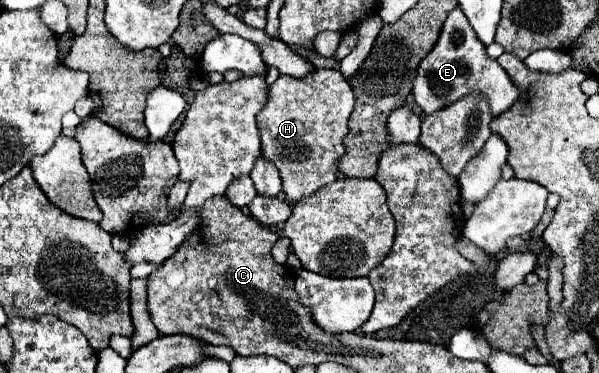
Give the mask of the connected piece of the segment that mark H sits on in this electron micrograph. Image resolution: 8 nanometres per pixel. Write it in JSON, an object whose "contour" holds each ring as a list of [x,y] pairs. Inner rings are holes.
{"contour":[[[317,69],[303,79],[279,75],[271,85],[269,101],[257,115],[257,127],[261,131],[261,155],[279,169],[287,201],[301,201],[337,179],[337,161],[345,153],[343,137],[353,105],[351,85],[337,69]]]}

